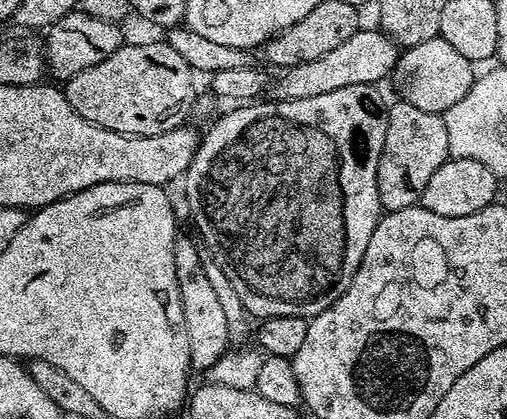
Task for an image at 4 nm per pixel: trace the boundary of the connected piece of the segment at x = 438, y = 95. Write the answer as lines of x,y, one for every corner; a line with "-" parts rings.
440,35
430,38
430,42
418,42
418,46
405,48
397,55
396,67
390,77
396,83
396,96
410,102
410,106
418,106
418,110
443,113
454,106
454,102
462,102
470,90
474,79
473,61
462,58
450,42

